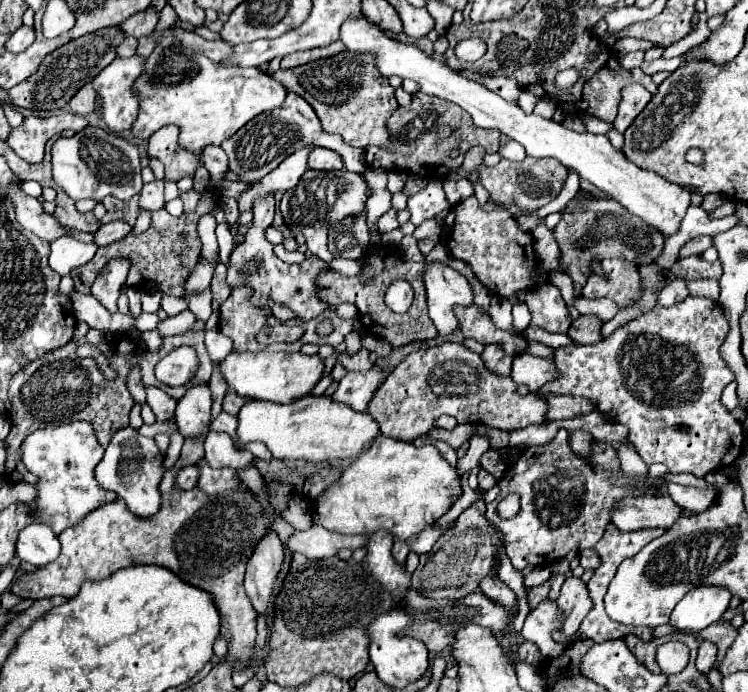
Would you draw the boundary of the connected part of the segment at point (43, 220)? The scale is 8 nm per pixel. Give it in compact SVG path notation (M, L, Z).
M14 181L8 185L8 199L16 207L16 219L20 221L20 225L24 225L28 231L36 233L44 241L54 241L66 235L66 229L54 219L54 215L46 213L38 199L26 195L20 183L16 185Z

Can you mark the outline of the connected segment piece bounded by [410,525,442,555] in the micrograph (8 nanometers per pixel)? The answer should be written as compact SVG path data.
M430 525L424 533L420 533L418 535L418 539L410 545L410 549L412 551L416 551L418 555L422 555L422 553L426 553L434 543L436 543L436 539L440 537L442 533L440 533L440 529L434 529L434 525Z

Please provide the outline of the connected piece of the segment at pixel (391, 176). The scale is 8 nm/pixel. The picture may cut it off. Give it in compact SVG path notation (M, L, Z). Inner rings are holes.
M390 171L388 173L388 189L392 193L402 193L404 187L406 187L406 177L402 173L398 173L398 171Z

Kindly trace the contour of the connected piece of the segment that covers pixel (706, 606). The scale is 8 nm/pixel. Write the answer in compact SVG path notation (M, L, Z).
M696 587L674 607L670 625L680 633L698 635L710 623L720 621L730 597L732 595L720 587Z

